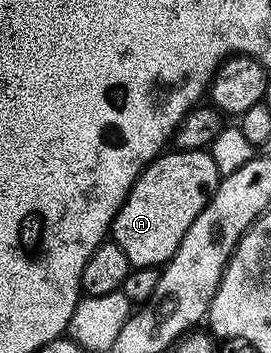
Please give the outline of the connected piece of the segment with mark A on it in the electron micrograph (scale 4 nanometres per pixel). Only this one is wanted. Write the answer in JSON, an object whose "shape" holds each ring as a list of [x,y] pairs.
{"shape":[[[174,149],[173,154],[169,153],[162,153],[146,166],[145,171],[135,180],[135,184],[126,196],[124,204],[119,208],[119,212],[113,217],[112,241],[117,242],[119,248],[123,248],[129,265],[133,268],[138,266],[164,267],[170,256],[179,248],[179,244],[183,244],[183,236],[187,236],[187,228],[191,228],[195,216],[199,216],[199,212],[203,212],[207,200],[211,200],[218,182],[223,177],[215,168],[215,160],[208,149]]]}

